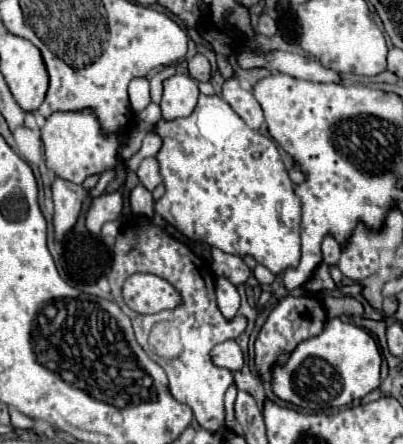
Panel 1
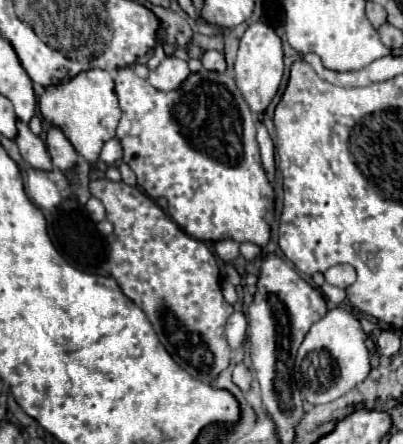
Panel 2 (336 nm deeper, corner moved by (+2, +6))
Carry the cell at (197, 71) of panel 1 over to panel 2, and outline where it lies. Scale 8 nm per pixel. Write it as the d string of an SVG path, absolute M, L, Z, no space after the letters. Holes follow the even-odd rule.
M216 49L206 51L204 57L202 57L202 65L204 65L204 69L208 69L208 71L224 73L224 71L226 71L226 59L224 59L224 53L220 53L220 51L216 51Z

